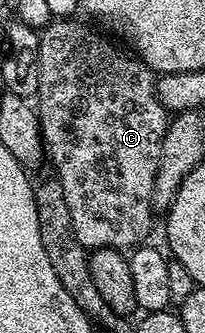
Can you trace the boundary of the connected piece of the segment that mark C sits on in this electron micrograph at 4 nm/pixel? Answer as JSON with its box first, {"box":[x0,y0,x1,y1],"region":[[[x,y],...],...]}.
{"box":[35,17,170,249],"region":[[[61,17],[50,22],[49,26],[40,32],[39,45],[39,89],[35,96],[37,115],[41,118],[41,138],[45,140],[48,160],[52,163],[56,178],[60,179],[63,187],[63,198],[70,209],[71,225],[74,226],[75,237],[86,249],[99,247],[116,247],[118,249],[132,249],[146,242],[145,234],[153,223],[153,186],[157,170],[161,164],[161,146],[165,131],[169,127],[170,112],[166,111],[157,99],[157,79],[155,73],[146,63],[132,54],[121,55],[122,48],[116,42],[108,43],[101,35],[96,35],[89,27],[81,23],[72,23],[69,17]]]}

